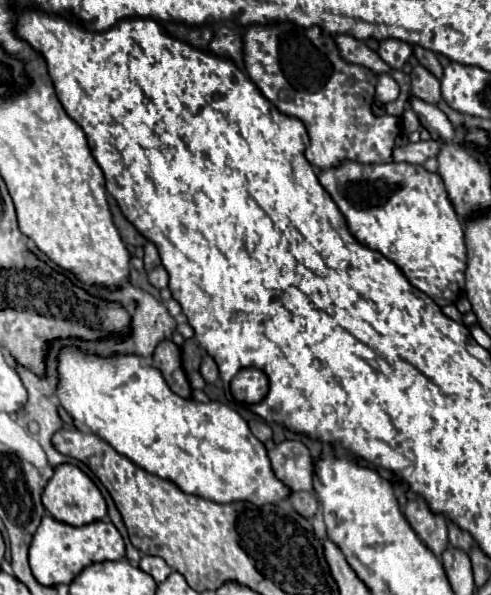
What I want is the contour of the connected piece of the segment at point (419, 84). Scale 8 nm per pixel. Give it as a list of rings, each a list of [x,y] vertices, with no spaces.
[[[420,64],[412,70],[412,96],[430,104],[440,102],[440,82]]]

